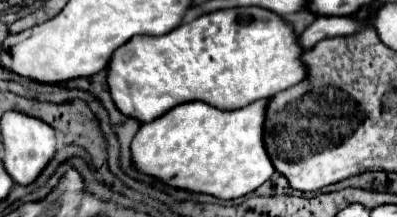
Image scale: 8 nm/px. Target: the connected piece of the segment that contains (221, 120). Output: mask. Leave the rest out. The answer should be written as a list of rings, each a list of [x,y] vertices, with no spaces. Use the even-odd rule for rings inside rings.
[[[267,99],[237,111],[219,111],[201,101],[177,105],[137,131],[131,141],[131,165],[173,189],[205,193],[223,201],[243,197],[275,173],[263,147],[265,107]]]

